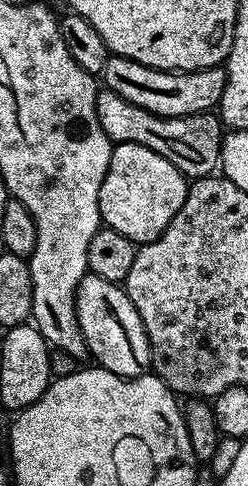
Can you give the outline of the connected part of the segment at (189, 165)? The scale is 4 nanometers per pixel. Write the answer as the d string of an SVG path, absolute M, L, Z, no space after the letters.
M102 88L96 96L96 116L100 120L100 128L104 128L111 143L144 144L144 148L152 148L152 152L160 152L164 160L176 164L178 171L186 175L187 179L204 178L219 169L218 157L222 151L224 127L213 113L161 118L124 100L124 96L116 96L116 92Z

